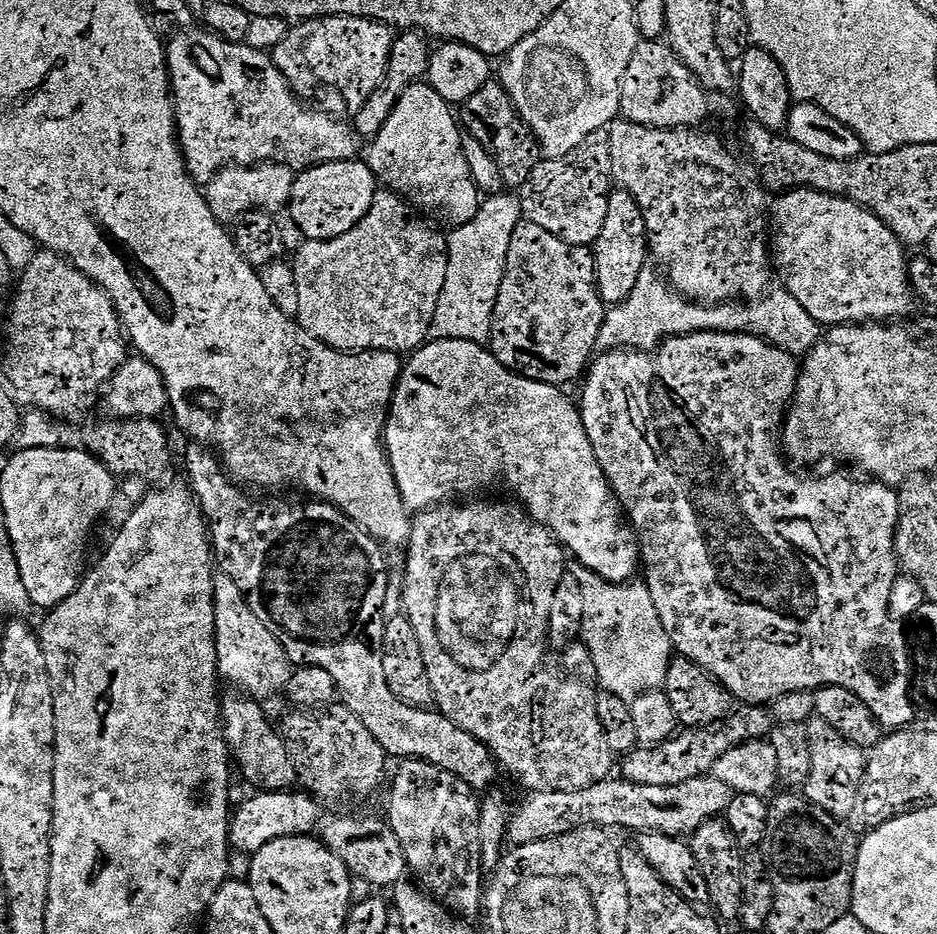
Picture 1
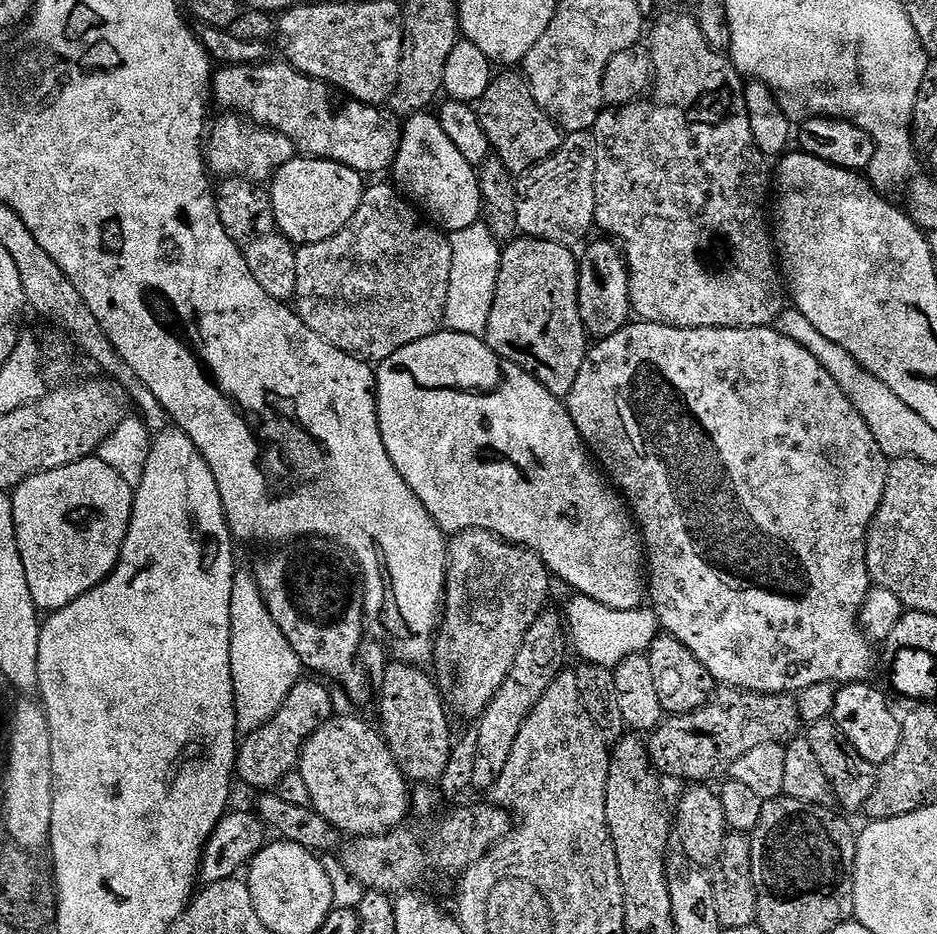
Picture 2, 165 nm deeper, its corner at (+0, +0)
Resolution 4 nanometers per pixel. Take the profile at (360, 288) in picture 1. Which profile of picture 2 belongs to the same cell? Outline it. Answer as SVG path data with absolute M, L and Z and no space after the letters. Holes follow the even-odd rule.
M391 183L388 184L369 185L365 189L359 212L350 219L349 224L341 232L326 241L301 247L296 253L299 291L304 293L310 291L311 288L320 287L320 296L314 297L308 304L309 310L312 311L312 317L309 315L306 320L310 330L314 330L314 334L318 334L321 340L330 342L332 348L337 348L348 355L374 364L379 364L386 358L390 358L391 354L396 353L402 346L412 345L416 341L421 341L422 338L432 336L433 333L441 329L445 316L450 268L452 266L452 248L449 237L439 229L432 227Z

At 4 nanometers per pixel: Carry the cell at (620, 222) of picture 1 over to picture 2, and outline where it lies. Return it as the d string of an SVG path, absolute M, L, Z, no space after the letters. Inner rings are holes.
M600 240L592 243L579 261L579 316L585 331L596 340L613 336L618 330L627 327L632 318L627 261L613 241Z

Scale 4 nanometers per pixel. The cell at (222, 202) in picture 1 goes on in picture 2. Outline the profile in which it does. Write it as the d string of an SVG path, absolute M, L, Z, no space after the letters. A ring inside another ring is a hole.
M224 114L216 125L211 125L206 140L206 167L213 177L244 179L263 185L271 181L280 167L298 156L298 149L290 138L273 128L257 126L239 114Z

